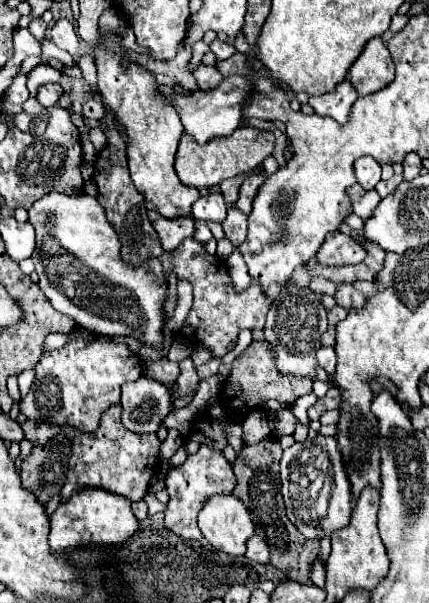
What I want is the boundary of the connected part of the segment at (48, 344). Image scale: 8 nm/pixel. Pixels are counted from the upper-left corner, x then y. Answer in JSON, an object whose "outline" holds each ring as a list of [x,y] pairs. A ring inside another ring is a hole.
{"outline":[[[75,329],[75,331],[71,331],[69,335],[61,335],[61,333],[51,333],[51,335],[47,335],[47,339],[45,339],[45,347],[43,349],[57,349],[57,347],[61,347],[71,335],[75,335],[79,329]]]}

